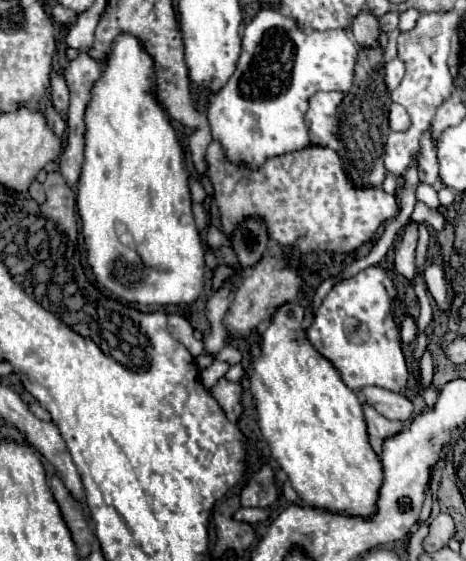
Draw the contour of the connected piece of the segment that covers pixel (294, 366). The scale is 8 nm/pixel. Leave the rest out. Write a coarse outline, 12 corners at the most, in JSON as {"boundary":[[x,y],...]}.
{"boundary":[[282,303],[250,347],[272,457],[300,497],[370,517],[358,395]]}

